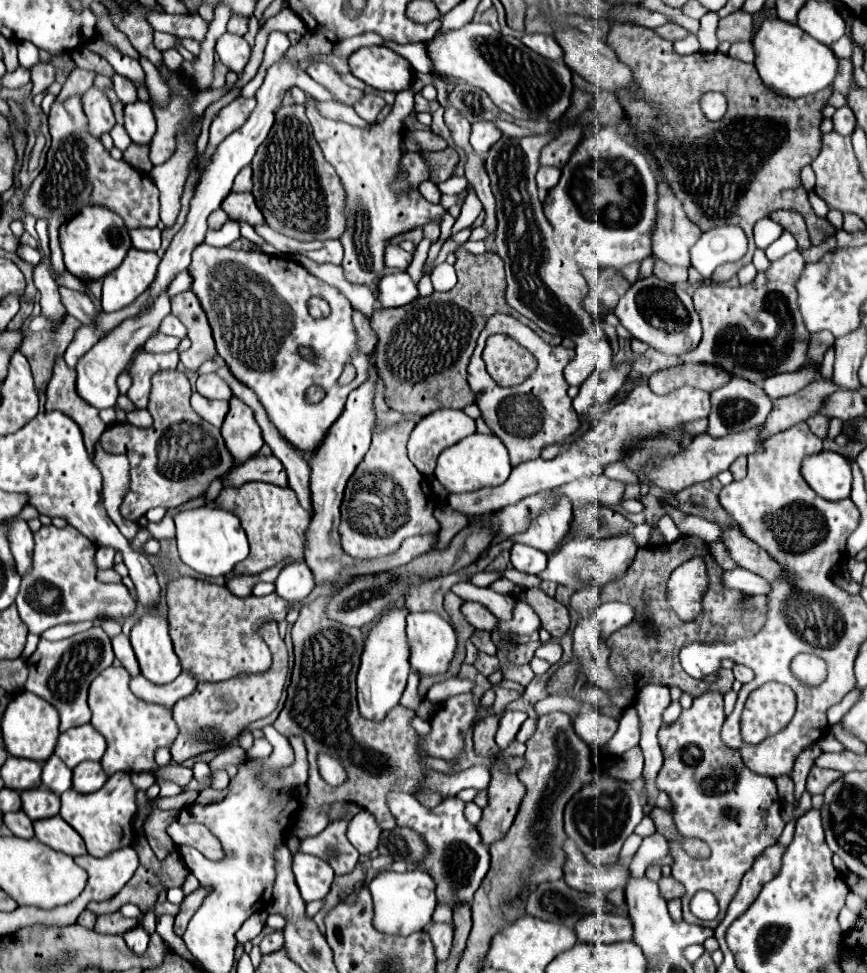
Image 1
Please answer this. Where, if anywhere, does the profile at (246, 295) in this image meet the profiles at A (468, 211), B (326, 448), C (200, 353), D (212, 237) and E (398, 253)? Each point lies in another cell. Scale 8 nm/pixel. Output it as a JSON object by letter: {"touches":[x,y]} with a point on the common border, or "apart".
{"A":"apart","B":{"touches":[342,410]},"C":{"touches":[206,319]},"D":{"touches":[215,245]},"E":"apart"}

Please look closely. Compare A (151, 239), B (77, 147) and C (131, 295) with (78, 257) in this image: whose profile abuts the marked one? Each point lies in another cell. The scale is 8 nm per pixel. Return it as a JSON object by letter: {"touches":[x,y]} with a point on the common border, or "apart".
{"A":{"touches":[130,238]},"B":{"touches":[77,214]},"C":{"touches":[119,265]}}

